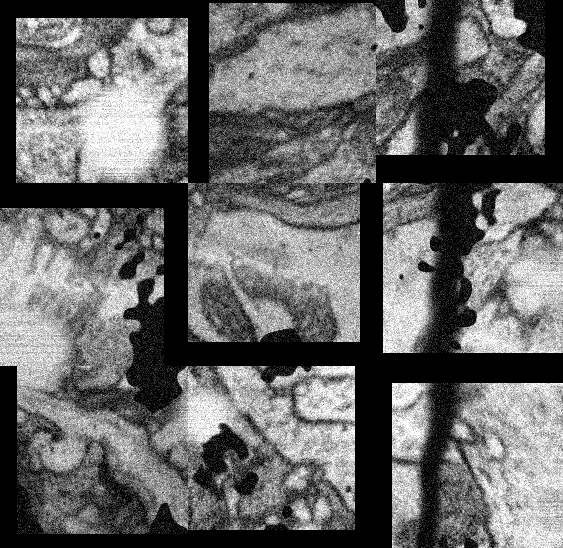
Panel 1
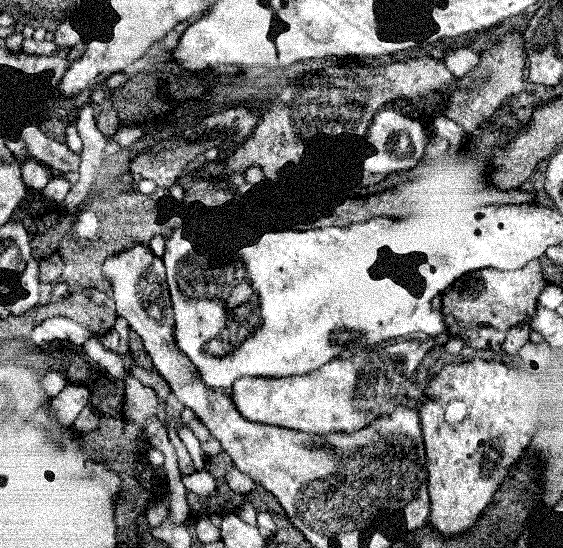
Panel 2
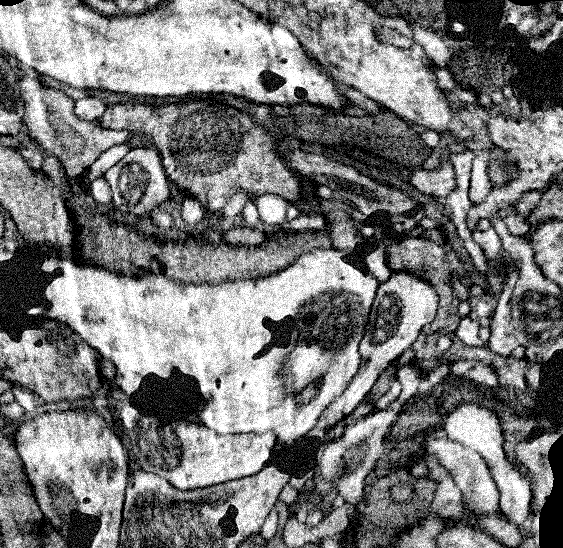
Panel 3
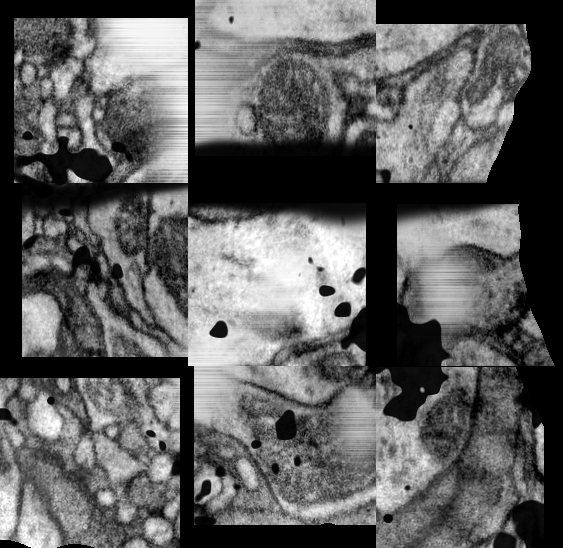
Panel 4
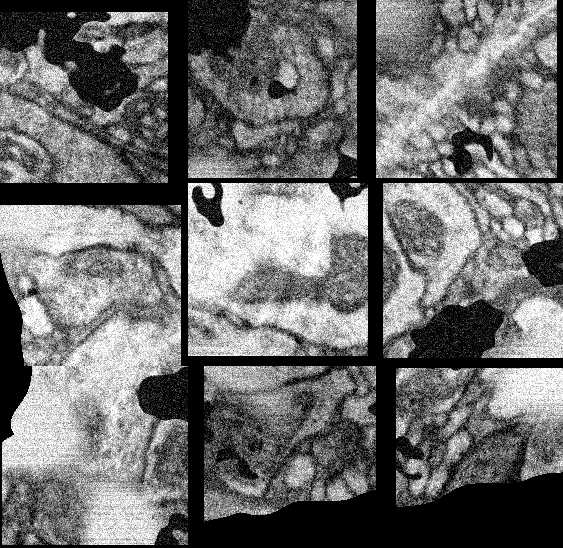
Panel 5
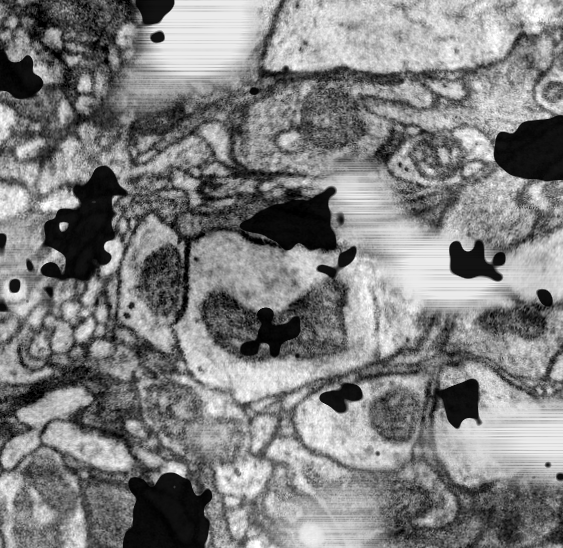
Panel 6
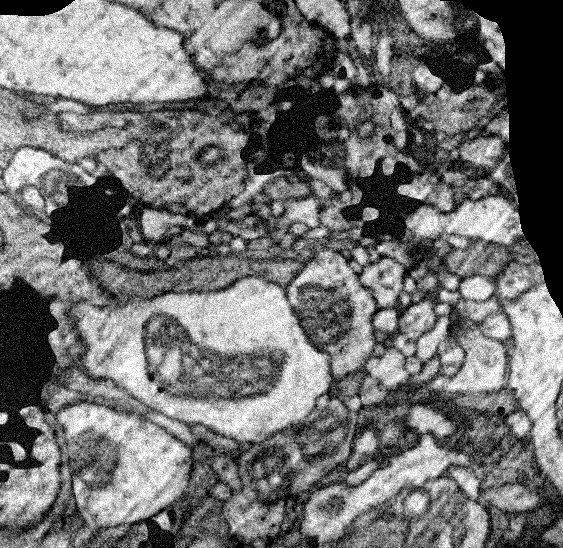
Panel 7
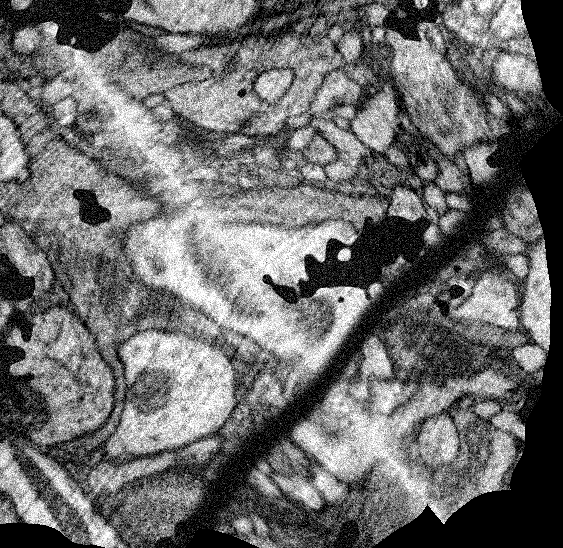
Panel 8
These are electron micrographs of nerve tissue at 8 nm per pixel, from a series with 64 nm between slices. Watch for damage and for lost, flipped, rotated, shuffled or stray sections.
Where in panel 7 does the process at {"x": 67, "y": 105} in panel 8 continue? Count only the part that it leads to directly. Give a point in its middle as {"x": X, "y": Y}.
{"x": 32, "y": 197}

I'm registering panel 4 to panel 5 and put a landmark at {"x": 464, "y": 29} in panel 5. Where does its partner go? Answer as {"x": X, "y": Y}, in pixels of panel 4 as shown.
{"x": 71, "y": 118}

